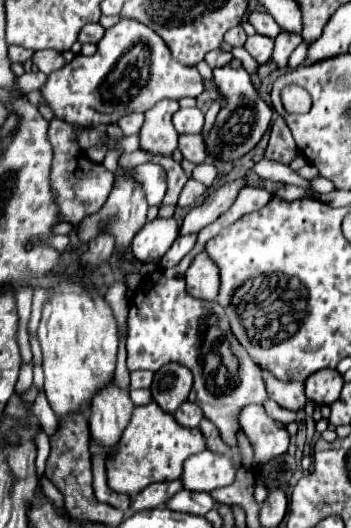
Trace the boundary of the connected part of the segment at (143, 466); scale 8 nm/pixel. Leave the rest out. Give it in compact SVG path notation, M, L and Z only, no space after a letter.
M148 403L144 407L134 407L132 419L128 427L122 433L120 449L112 457L112 461L106 463L108 471L108 485L114 491L136 495L142 489L146 489L152 483L158 481L172 481L182 475L182 465L184 461L194 455L204 451L204 437L200 429L186 429L174 421L174 417L158 403Z

